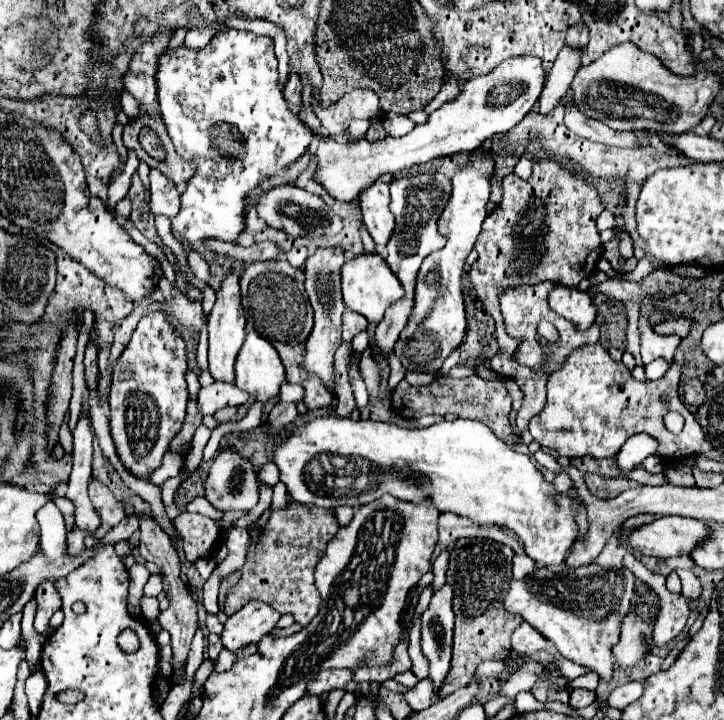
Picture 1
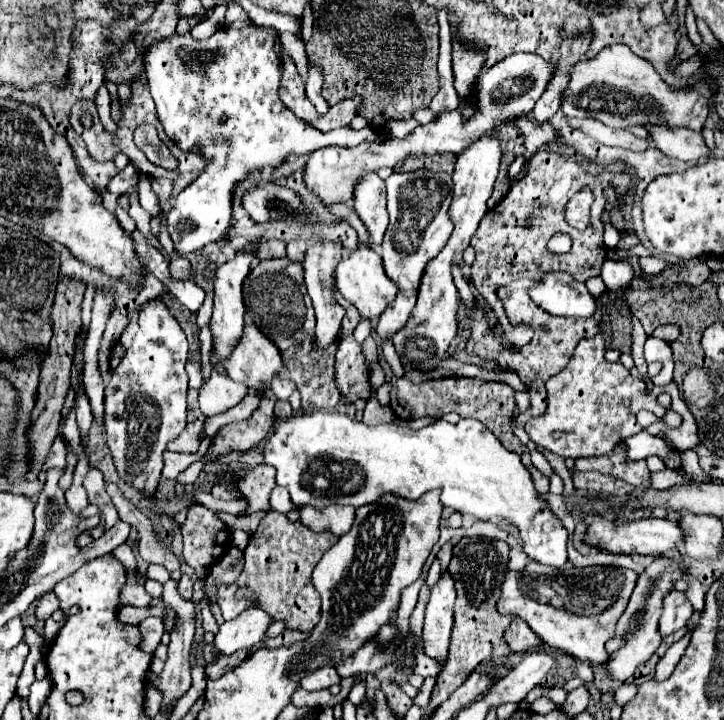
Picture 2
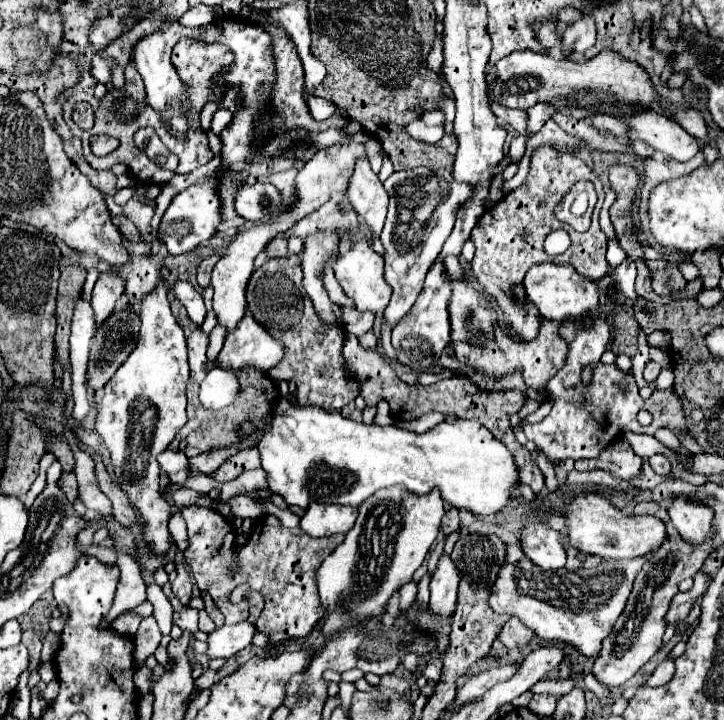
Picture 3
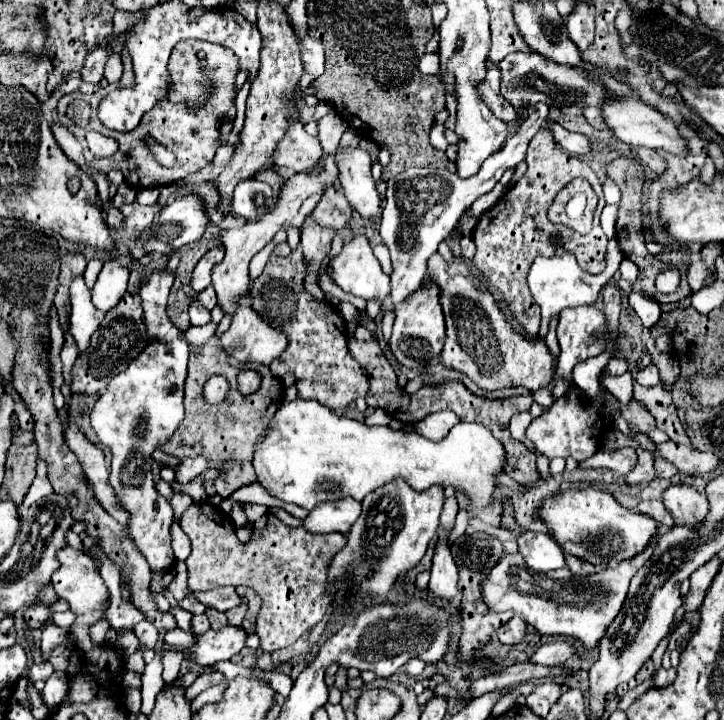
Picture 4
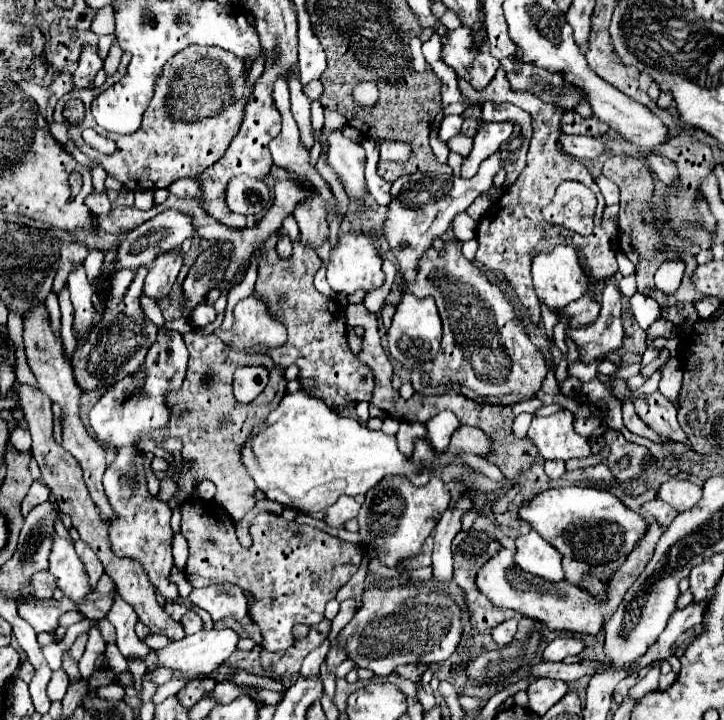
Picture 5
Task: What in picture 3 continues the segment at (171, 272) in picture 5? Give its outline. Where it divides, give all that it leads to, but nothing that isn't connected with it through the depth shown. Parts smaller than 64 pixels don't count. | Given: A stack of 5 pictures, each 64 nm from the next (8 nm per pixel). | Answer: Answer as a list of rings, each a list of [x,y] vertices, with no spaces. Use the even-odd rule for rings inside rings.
[[[162,282],[152,294],[148,294],[142,300],[140,310],[140,332],[134,350],[126,358],[126,362],[116,370],[116,374],[110,378],[110,382],[104,386],[102,398],[98,402],[98,416],[96,416],[96,430],[100,432],[104,444],[108,446],[112,454],[112,468],[116,474],[116,480],[120,488],[128,494],[132,504],[138,508],[142,518],[142,532],[144,540],[152,554],[162,556],[170,548],[170,532],[168,532],[168,520],[170,520],[170,506],[160,494],[158,480],[160,480],[160,464],[158,454],[162,454],[168,444],[174,440],[174,436],[180,432],[180,428],[186,424],[186,382],[188,382],[188,358],[186,358],[186,338],[176,322],[176,318],[170,312],[170,304],[166,298],[166,284]],[[184,562],[176,563],[177,577],[172,582],[172,591],[174,595],[183,603],[187,604],[192,598],[194,581],[190,573],[184,567]]]

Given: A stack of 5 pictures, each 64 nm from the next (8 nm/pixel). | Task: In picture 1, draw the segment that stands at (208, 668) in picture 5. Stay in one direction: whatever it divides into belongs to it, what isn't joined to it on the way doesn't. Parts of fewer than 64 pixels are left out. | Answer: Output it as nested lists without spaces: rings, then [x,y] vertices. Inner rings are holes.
[[[254,600],[242,606],[236,614],[228,618],[222,632],[222,644],[228,650],[240,650],[246,644],[260,642],[260,638],[272,632],[280,620],[280,612],[276,612],[270,604]]]

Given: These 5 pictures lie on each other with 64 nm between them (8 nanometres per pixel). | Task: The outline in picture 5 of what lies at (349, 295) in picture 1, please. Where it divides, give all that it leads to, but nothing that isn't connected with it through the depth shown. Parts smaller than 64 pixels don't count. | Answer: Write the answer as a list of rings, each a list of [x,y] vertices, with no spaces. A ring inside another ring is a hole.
[[[346,234],[346,236],[340,236],[338,248],[332,250],[332,254],[330,254],[326,278],[334,292],[346,292],[346,294],[354,294],[356,290],[372,292],[376,288],[382,288],[384,280],[386,280],[380,266],[382,266],[380,252],[372,246],[372,242],[366,234]]]

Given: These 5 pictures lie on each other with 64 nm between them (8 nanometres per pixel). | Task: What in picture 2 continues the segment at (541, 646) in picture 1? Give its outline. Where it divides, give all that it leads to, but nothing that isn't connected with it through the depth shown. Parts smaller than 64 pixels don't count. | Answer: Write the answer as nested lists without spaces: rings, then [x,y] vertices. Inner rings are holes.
[[[514,620],[506,632],[506,642],[510,650],[526,652],[534,650],[540,644],[540,638],[532,632],[532,628],[528,628],[528,624],[524,624],[524,620]]]

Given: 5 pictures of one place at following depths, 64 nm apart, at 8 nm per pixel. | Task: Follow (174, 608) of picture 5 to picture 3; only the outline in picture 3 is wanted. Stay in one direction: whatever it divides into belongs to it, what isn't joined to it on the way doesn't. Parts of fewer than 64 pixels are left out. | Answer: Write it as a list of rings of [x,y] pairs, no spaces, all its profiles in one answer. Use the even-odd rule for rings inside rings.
[[[187,608],[186,610],[174,612],[173,624],[179,626],[182,630],[190,631],[197,640],[205,641],[208,634],[199,630],[198,618],[196,609]]]

